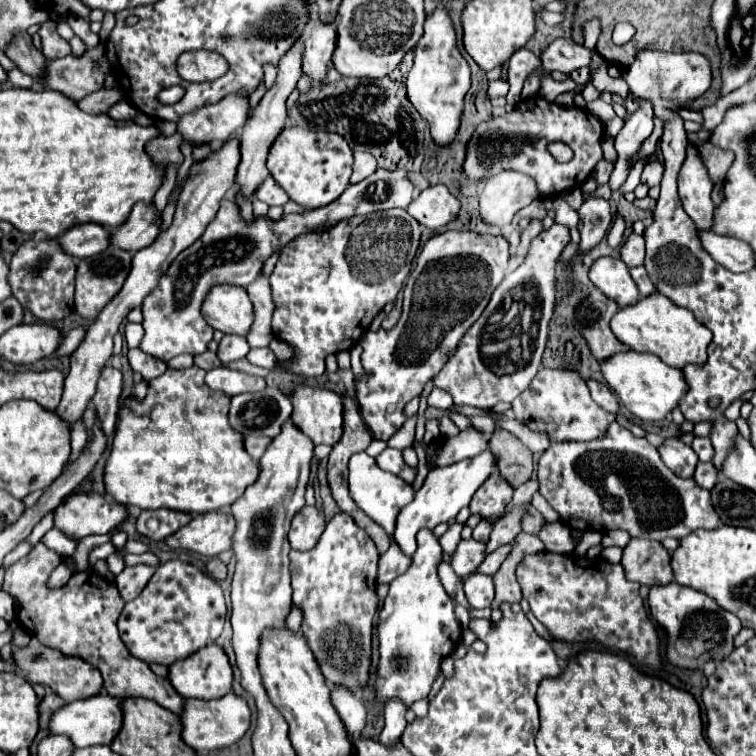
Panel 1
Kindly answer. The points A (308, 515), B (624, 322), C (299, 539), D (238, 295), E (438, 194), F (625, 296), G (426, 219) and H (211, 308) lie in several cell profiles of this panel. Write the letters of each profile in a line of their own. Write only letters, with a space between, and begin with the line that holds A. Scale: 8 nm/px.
A C
B
D H
E G
F

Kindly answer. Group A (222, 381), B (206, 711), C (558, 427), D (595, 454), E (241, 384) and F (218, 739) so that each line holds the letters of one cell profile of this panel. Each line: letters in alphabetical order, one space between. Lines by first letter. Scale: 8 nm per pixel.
A E
B F
C
D

